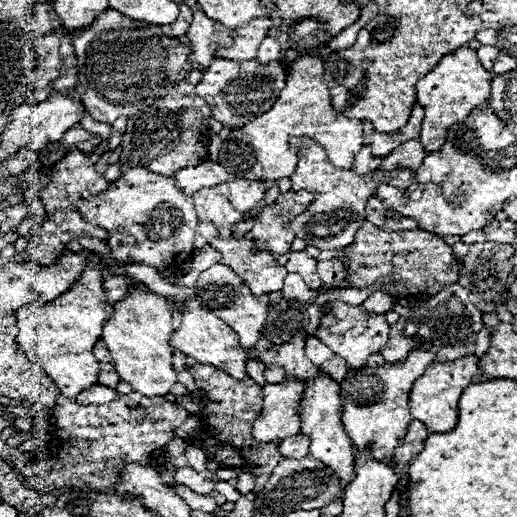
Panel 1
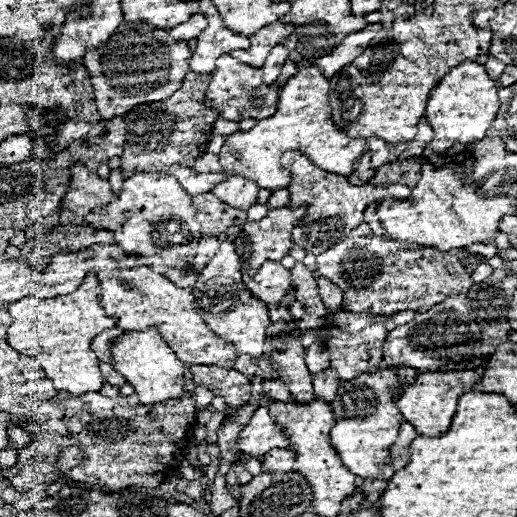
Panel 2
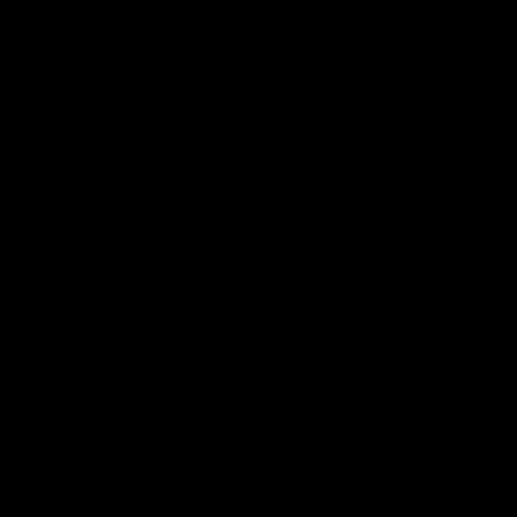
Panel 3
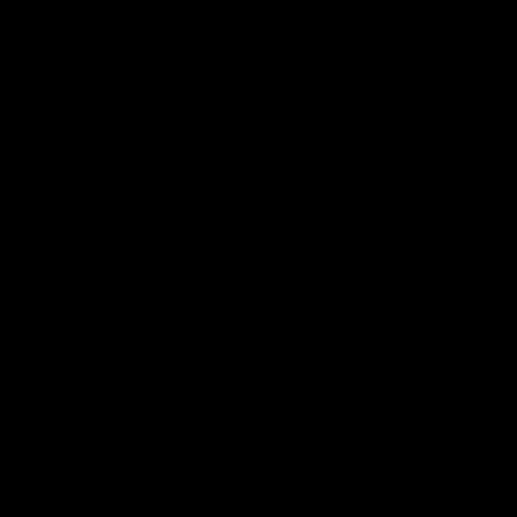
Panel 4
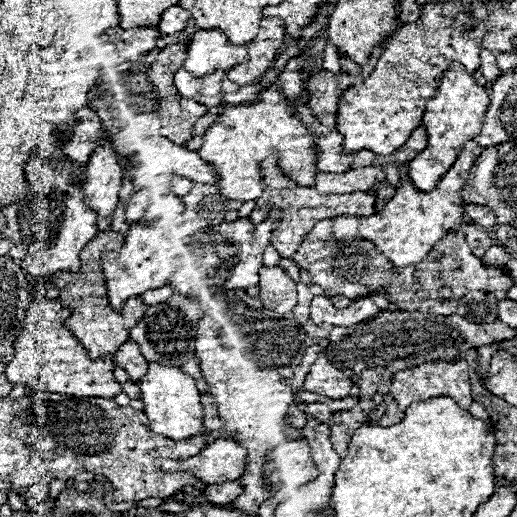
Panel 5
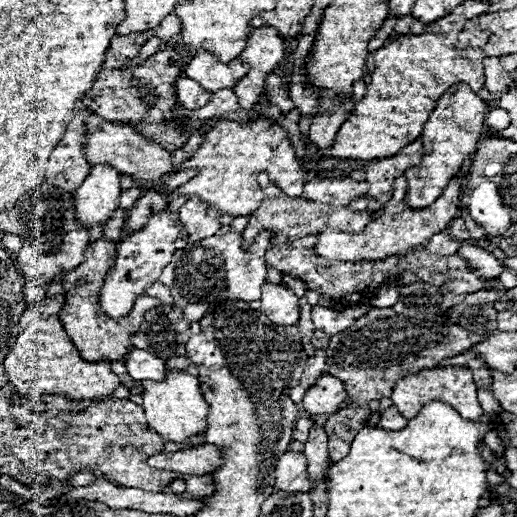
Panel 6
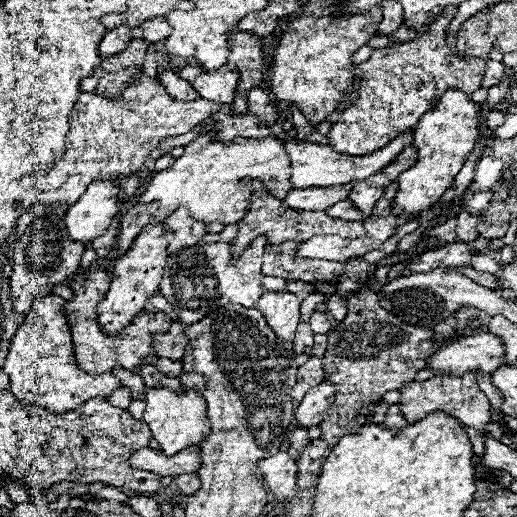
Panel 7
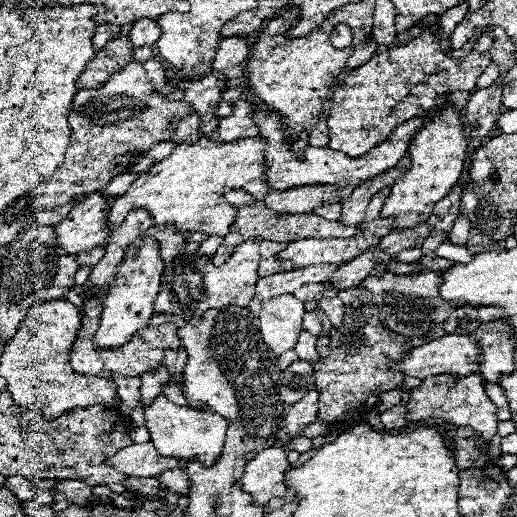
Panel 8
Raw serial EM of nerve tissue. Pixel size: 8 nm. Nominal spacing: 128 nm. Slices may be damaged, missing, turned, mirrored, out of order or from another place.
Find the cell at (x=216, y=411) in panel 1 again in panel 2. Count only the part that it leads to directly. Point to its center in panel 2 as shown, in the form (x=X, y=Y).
(x=235, y=388)

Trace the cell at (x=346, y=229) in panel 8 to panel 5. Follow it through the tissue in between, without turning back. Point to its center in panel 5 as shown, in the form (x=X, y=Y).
(x=302, y=208)

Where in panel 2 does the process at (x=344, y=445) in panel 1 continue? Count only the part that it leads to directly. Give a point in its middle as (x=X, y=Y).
(x=308, y=426)

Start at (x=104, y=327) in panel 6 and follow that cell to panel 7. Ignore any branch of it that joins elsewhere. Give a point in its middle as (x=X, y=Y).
(x=98, y=354)

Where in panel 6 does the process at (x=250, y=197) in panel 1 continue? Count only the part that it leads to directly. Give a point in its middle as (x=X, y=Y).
(x=134, y=157)

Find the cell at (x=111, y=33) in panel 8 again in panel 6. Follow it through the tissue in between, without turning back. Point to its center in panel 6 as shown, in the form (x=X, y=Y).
(x=122, y=49)

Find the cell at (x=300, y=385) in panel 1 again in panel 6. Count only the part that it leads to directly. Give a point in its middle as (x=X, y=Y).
(x=201, y=460)

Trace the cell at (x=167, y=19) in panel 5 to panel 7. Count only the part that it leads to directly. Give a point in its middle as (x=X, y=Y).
(x=157, y=30)

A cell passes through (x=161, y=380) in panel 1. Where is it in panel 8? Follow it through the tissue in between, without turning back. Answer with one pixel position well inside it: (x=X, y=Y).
(x=177, y=431)

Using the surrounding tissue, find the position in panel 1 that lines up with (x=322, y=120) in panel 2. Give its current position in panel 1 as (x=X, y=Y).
(x=315, y=114)

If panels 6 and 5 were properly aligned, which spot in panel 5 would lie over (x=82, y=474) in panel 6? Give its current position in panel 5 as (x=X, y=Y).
(x=85, y=481)

